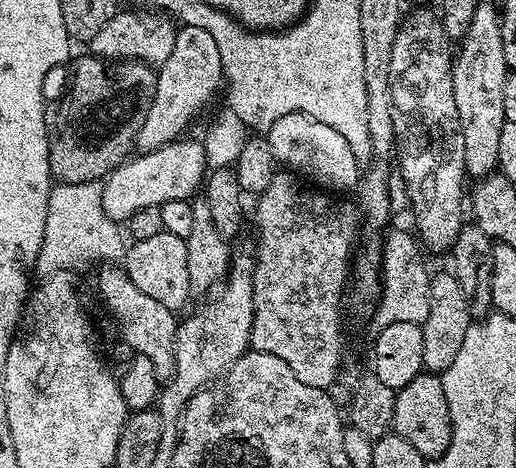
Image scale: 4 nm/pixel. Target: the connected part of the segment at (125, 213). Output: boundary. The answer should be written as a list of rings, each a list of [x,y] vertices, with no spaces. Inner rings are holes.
[[[179,138],[154,152],[144,152],[118,165],[102,184],[104,214],[119,222],[129,221],[136,210],[144,206],[160,206],[173,200],[190,200],[194,191],[203,187],[208,167],[203,145],[196,139]]]

